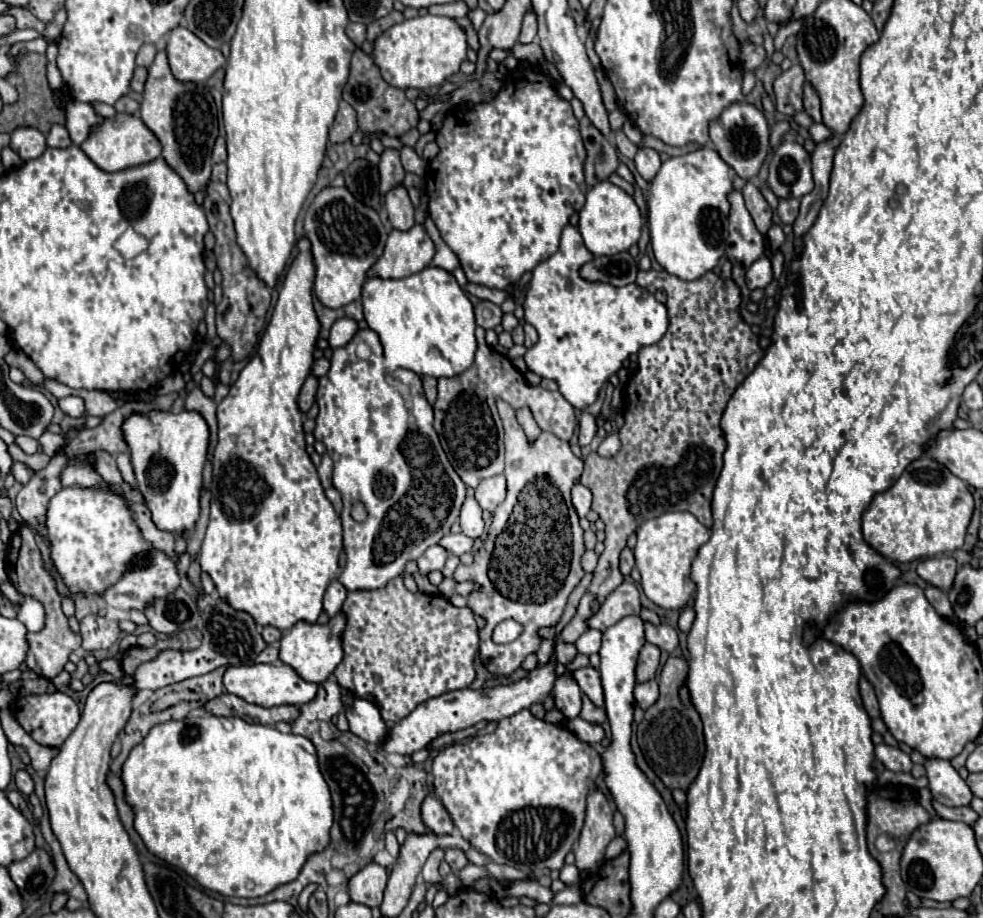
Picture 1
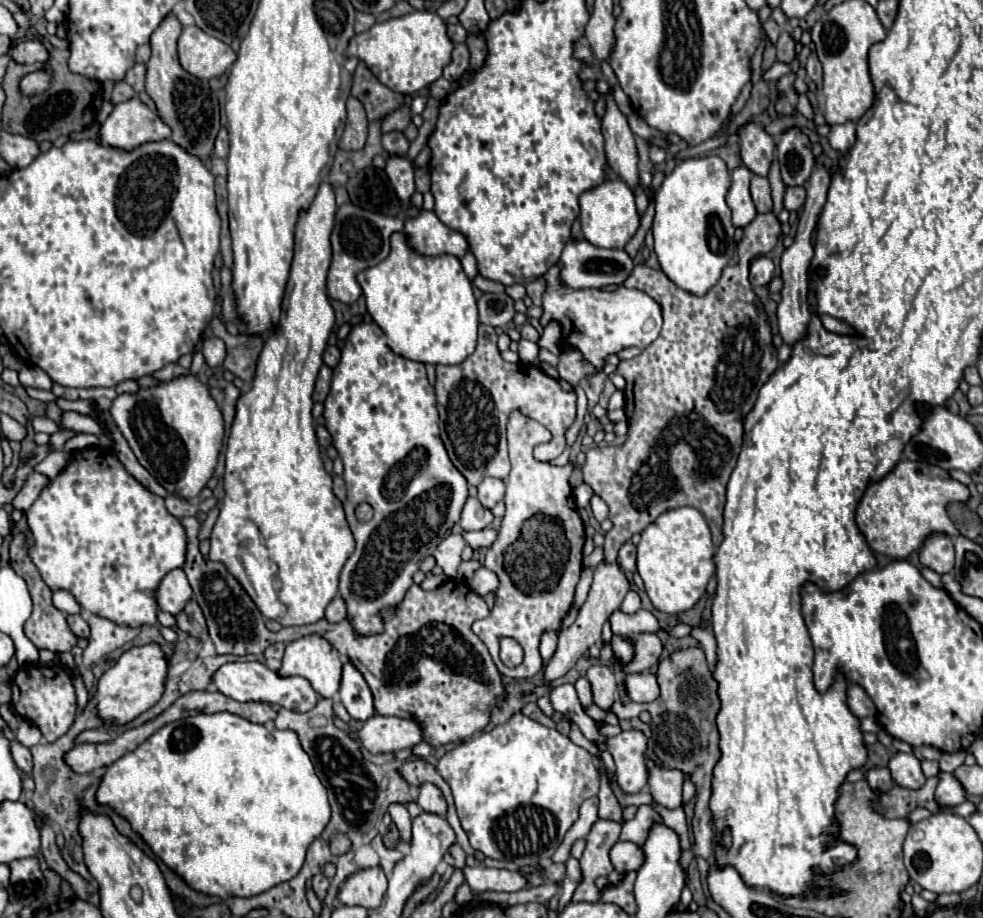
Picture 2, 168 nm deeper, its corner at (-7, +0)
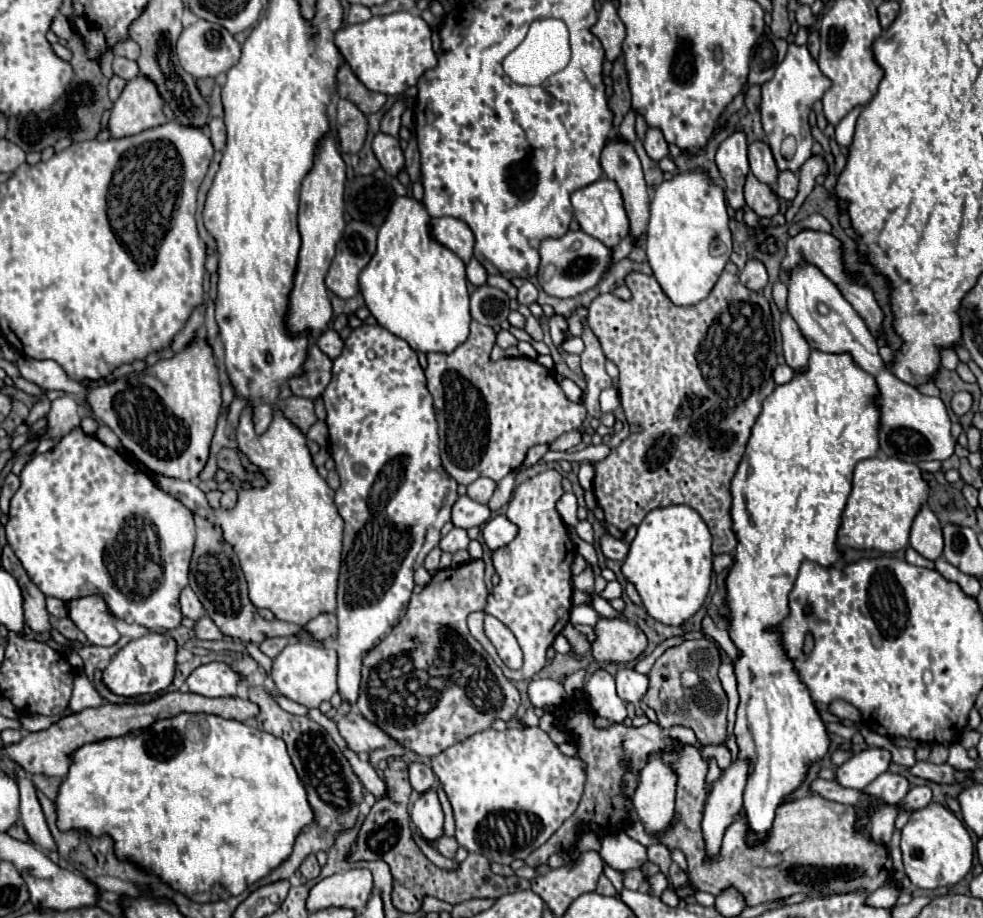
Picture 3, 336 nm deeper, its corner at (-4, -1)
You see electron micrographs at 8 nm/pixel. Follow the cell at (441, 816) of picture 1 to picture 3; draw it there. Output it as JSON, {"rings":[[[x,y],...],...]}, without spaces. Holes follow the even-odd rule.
{"rings":[[[411,763],[409,765],[409,779],[411,779],[411,787],[417,793],[423,793],[427,789],[431,789],[435,785],[435,775],[431,771],[431,767],[423,765],[423,763]]]}

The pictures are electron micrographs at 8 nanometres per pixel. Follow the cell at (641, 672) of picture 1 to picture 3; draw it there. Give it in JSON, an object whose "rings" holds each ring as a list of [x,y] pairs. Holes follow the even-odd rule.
{"rings":[[[599,617],[593,629],[597,639],[591,643],[591,655],[597,661],[631,663],[647,647],[645,635],[633,623],[623,621],[619,617],[615,619]]]}

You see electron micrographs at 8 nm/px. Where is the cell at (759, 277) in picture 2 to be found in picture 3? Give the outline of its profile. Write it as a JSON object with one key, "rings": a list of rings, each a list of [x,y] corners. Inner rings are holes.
{"rings":[[[747,261],[745,269],[741,271],[743,285],[751,291],[761,291],[767,285],[767,271],[761,261]]]}

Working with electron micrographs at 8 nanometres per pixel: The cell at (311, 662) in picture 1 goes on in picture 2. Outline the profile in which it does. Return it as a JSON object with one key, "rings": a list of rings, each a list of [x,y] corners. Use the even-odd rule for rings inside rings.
{"rings":[[[310,634],[310,636],[304,636],[300,640],[286,644],[280,674],[282,676],[302,676],[312,684],[312,688],[316,690],[318,696],[332,698],[340,688],[342,660],[340,660],[338,650],[334,650],[334,646],[330,646],[330,642],[326,642],[326,638],[322,638],[320,634]]]}

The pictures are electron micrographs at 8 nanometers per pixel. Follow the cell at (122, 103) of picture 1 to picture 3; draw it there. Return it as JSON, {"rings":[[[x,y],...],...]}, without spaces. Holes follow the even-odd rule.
{"rings":[[[113,75],[111,79],[109,79],[109,99],[111,101],[117,101],[117,97],[121,95],[121,91],[123,91],[123,87],[125,87],[125,79],[119,79],[117,75]]]}

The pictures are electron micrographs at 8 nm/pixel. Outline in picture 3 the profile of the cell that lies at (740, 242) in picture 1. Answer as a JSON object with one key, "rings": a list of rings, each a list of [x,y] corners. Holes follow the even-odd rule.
{"rings":[[[737,129],[727,139],[721,141],[717,153],[715,153],[717,169],[725,181],[725,195],[733,209],[745,207],[743,197],[743,185],[745,177],[749,173],[749,161],[747,161],[747,135],[745,131]]]}

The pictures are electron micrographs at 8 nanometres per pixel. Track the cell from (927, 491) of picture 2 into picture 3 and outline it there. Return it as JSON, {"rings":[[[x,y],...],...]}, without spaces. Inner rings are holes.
{"rings":[[[871,457],[857,463],[853,471],[853,491],[847,499],[841,527],[837,531],[839,547],[853,549],[877,549],[893,553],[909,545],[909,529],[927,501],[929,485],[921,477],[921,469],[915,463],[905,463],[895,457]]]}

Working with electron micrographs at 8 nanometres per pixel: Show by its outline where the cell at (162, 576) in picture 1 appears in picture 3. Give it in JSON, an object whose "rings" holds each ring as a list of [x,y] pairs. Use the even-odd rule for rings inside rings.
{"rings":[[[185,587],[185,589],[181,591],[181,611],[183,611],[183,615],[189,617],[189,619],[199,619],[199,617],[205,615],[203,605],[199,603],[199,599],[197,599],[197,595],[193,593],[191,587]]]}

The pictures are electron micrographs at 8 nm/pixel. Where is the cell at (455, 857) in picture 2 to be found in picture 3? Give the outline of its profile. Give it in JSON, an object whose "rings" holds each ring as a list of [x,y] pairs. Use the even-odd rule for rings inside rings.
{"rings":[[[439,837],[439,839],[435,839],[435,843],[431,843],[431,847],[433,849],[437,849],[443,857],[449,857],[449,859],[453,859],[455,857],[455,851],[457,851],[457,841],[453,839],[453,837]]]}

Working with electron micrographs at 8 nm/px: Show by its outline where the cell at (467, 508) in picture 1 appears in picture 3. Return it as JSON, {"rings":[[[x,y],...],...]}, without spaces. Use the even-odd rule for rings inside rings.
{"rings":[[[459,495],[459,499],[455,501],[453,509],[451,509],[451,521],[455,527],[483,527],[491,517],[491,511],[487,505],[483,503],[475,503],[473,499],[469,499],[467,495]]]}

